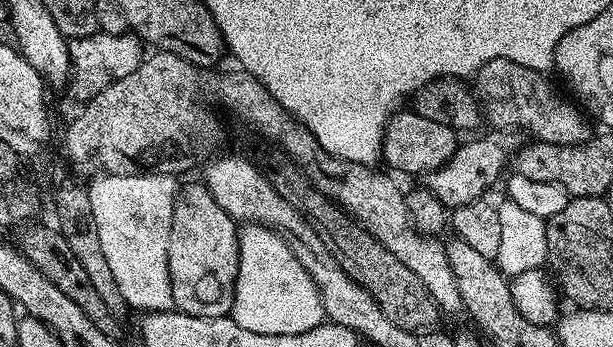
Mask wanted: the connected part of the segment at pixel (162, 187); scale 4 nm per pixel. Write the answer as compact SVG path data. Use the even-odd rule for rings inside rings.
M169 171L101 175L96 178L98 181L94 185L88 186L99 243L103 243L103 255L107 255L111 271L115 271L115 283L119 283L130 310L160 313L174 308L170 267L167 263L173 206L179 196L179 184L173 175Z

